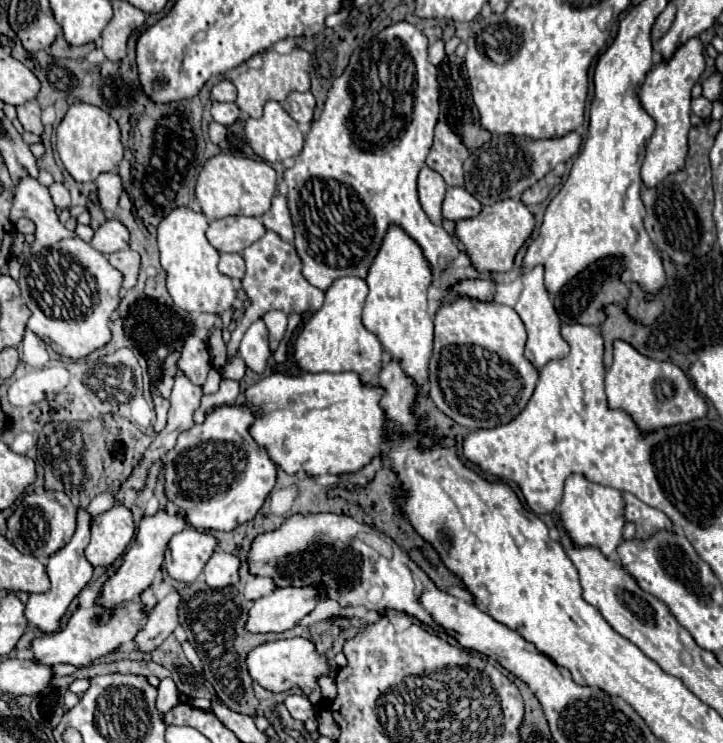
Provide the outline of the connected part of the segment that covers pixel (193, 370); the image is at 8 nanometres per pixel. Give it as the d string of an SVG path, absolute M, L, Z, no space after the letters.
M189 334L183 342L177 368L193 382L203 386L213 364L208 352L207 342L195 334Z

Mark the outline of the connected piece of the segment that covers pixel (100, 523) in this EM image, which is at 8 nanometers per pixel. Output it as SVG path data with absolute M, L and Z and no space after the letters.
M113 506L111 510L93 518L91 542L85 548L85 558L91 566L109 568L129 546L135 534L131 510L125 506Z

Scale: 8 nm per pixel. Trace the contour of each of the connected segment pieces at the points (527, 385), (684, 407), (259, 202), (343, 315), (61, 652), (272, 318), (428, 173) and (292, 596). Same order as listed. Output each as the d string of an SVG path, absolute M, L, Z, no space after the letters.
M461 298L451 304L441 304L433 318L435 324L435 348L429 362L429 382L431 382L431 400L435 406L445 412L451 420L465 426L467 430L493 428L499 424L511 422L529 402L535 384L537 372L523 358L523 348L527 342L527 332L519 314L495 302L481 302L473 298Z
M621 340L613 346L613 364L605 374L605 394L609 408L625 410L643 434L707 416L707 402L699 392L695 392L687 374L679 366L641 356Z
M222 151L205 162L197 178L195 196L201 212L209 220L219 220L233 214L261 216L271 208L271 200L275 196L275 180L275 170L267 162L251 160L240 153Z
M345 276L333 282L325 292L325 304L303 326L295 340L295 360L303 372L357 372L363 384L373 384L381 370L383 348L375 334L361 324L361 312L367 296L367 284L361 278Z
M139 598L115 608L115 616L107 624L95 624L93 616L99 614L101 608L93 604L91 608L79 608L75 614L69 618L65 628L59 628L53 634L43 634L35 638L29 646L31 650L31 660L37 664L45 666L55 666L55 664L73 664L73 666L89 666L91 662L99 660L101 656L107 656L121 648L127 642L133 642L135 634L141 630L141 602Z
M271 310L265 314L263 321L268 329L269 348L271 348L271 354L273 354L277 350L281 338L285 336L287 316L280 310Z
M423 166L419 172L419 180L417 180L417 190L419 190L419 202L425 210L425 214L429 216L429 220L433 224L441 224L443 216L441 216L441 202L445 198L447 192L447 184L441 178L441 174L437 174L435 170Z
M315 586L275 588L271 594L253 602L247 614L247 630L255 634L285 632L305 618L319 600Z

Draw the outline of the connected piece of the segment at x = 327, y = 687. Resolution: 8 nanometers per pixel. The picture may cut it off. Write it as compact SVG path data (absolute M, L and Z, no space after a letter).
M319 676L319 688L321 688L321 694L325 700L335 698L337 686L335 686L335 680L331 676Z

